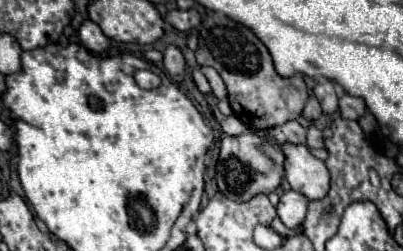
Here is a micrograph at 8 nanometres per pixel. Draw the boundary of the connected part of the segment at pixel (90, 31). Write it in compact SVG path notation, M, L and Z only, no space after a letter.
M86 19L80 25L80 41L92 53L102 53L110 47L110 39L102 33L102 29L92 19Z

